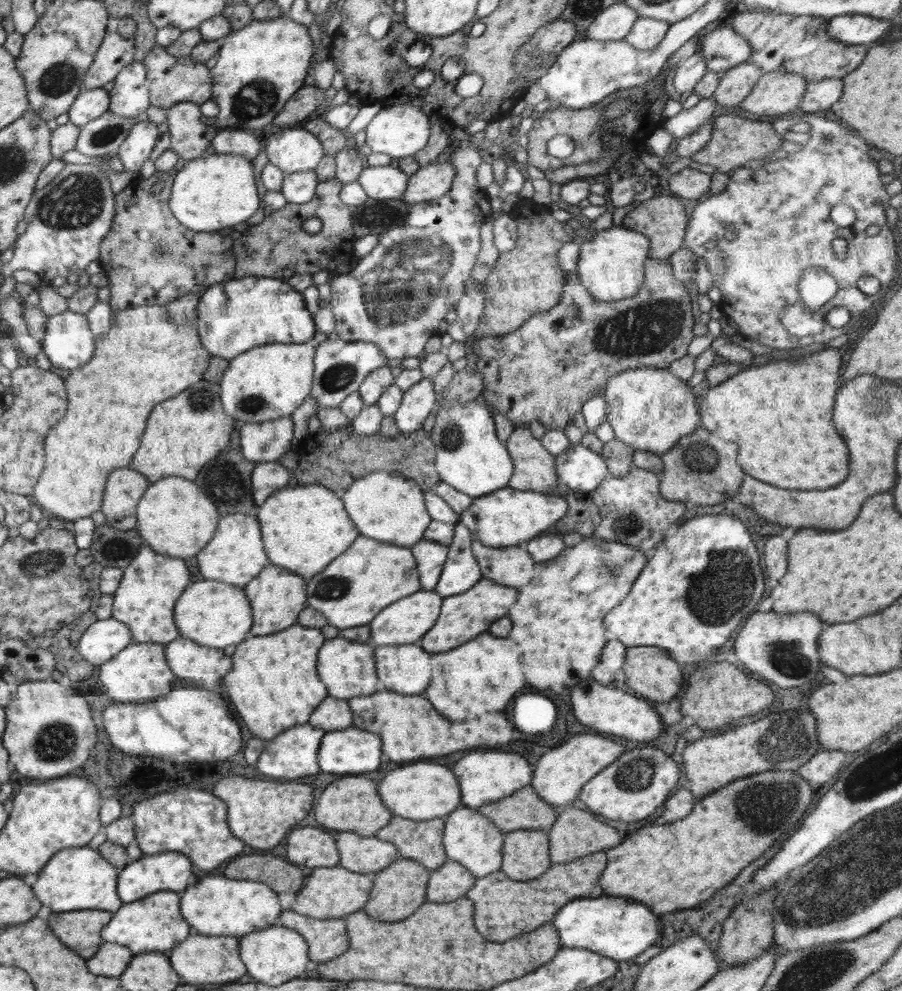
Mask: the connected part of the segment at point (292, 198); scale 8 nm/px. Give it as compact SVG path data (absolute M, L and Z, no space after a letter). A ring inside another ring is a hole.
M312 169L286 174L280 191L289 203L303 205L314 200L318 186L318 175Z

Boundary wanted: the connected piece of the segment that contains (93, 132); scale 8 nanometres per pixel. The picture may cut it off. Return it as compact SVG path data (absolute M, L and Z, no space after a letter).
M107 112L103 117L96 118L95 121L88 122L88 125L80 128L74 150L88 157L117 155L118 147L127 139L132 127L142 120L148 120L146 114L126 120L122 116Z

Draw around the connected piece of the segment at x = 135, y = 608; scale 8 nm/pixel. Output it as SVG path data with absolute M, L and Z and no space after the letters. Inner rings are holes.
M145 543L136 557L124 569L120 585L112 594L112 618L126 623L131 628L134 642L166 645L181 636L175 623L176 600L190 584L190 574L182 558L160 554Z

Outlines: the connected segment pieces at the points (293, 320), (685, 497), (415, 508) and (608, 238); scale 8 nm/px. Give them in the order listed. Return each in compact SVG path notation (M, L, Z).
M244 277L212 285L199 298L195 324L203 347L211 356L230 361L257 346L310 340L318 328L314 328L315 322L302 295L286 281L270 277Z
M698 428L675 442L668 452L661 455L663 473L659 479L660 494L664 500L680 501L689 506L720 504L736 494L742 484L744 472L736 462L736 442L724 442L717 434Z
M374 471L351 482L349 487L342 492L344 492L342 502L346 506L346 512L350 514L352 522L358 526L360 534L380 542L411 547L423 538L428 525L433 521L425 507L424 491L412 479L401 474Z
M619 224L600 231L581 244L577 264L579 282L595 298L604 302L622 300L638 294L644 280L644 265L649 258L649 238Z

